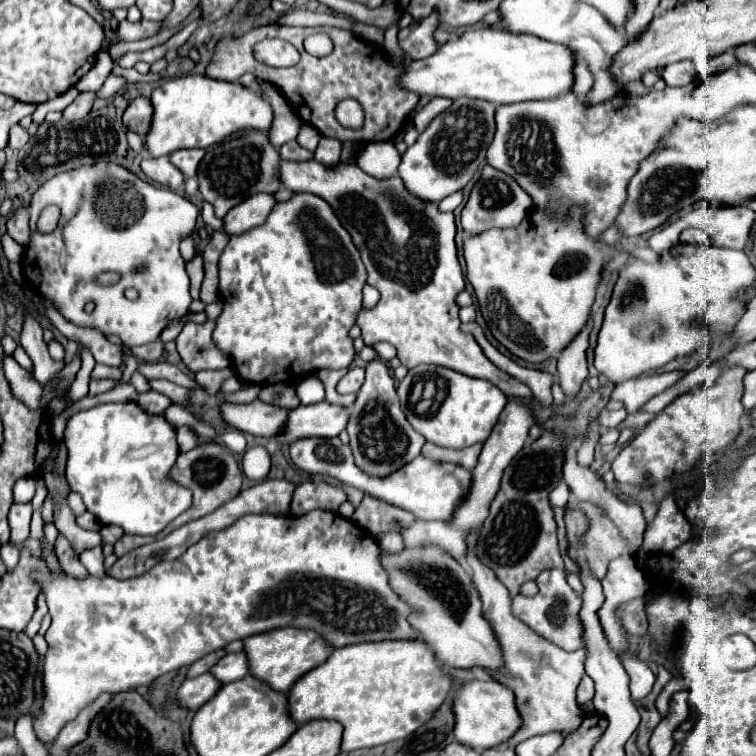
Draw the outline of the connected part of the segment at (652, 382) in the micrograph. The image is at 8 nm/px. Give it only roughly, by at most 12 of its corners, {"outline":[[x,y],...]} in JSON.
{"outline":[[669,373],[629,379],[613,387],[611,399],[637,413],[645,401],[685,375]]}

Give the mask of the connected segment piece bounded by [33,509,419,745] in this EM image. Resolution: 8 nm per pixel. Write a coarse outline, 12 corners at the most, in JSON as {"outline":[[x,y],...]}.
{"outline":[[243,515],[131,579],[35,575],[53,743],[281,627],[417,639],[373,535]]}

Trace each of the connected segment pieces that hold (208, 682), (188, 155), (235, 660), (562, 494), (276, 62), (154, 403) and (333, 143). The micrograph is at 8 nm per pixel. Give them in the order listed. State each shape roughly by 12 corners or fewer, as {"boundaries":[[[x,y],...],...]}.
{"boundaries":[[[209,673],[185,679],[177,705],[197,711],[221,685]],[[203,149],[177,151],[169,161],[189,179],[197,175]],[[227,653],[209,669],[221,685],[245,677],[245,655]],[[563,481],[549,493],[553,507],[563,507],[571,497]],[[279,39],[257,43],[253,54],[259,63],[289,67],[299,51]],[[157,391],[139,393],[137,403],[145,411],[163,413],[171,399]],[[321,137],[315,161],[331,167],[339,163],[341,141]]]}

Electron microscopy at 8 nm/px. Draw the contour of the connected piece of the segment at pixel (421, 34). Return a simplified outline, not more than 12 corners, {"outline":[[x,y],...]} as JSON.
{"outline":[[437,15],[399,31],[409,59],[425,59],[437,49]]}

